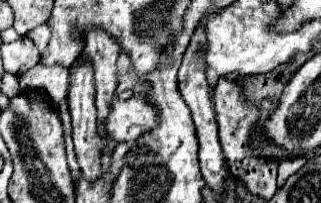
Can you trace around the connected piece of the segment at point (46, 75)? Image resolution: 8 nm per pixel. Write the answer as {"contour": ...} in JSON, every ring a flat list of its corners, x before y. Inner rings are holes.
{"contour":[[37,63,31,71,27,71,19,77,21,91,27,91,31,87,43,87,49,93,49,97,53,101,53,107,55,107,63,125,67,162,72,181,76,184,79,179,80,168,72,140,71,115,69,115,69,105,67,105,67,81,69,81,69,71,65,67,43,65,43,63]]}

